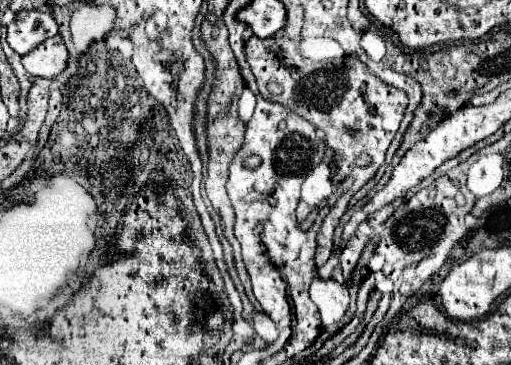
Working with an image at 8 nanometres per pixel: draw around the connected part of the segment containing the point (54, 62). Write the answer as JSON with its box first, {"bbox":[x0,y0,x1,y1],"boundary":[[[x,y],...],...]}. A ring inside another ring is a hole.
{"bbox":[21,34,67,78],"boundary":[[[57,34],[53,38],[47,38],[45,42],[41,42],[41,46],[37,46],[37,50],[31,50],[29,54],[25,54],[21,58],[21,62],[31,76],[55,78],[59,72],[65,70],[67,48],[65,48],[61,36]]]}

